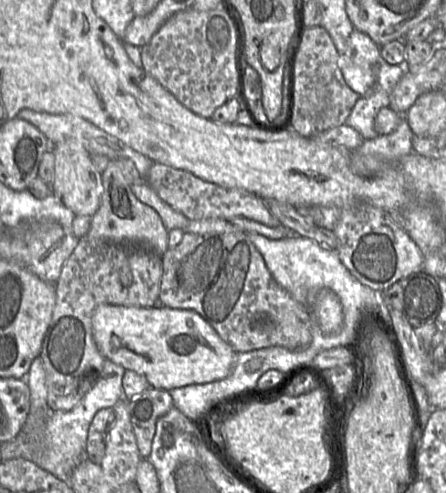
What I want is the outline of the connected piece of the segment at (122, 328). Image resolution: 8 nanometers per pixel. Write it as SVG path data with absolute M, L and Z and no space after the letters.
M97 307L92 318L93 338L103 357L145 377L150 387L171 391L226 378L235 351L198 313L168 307Z

